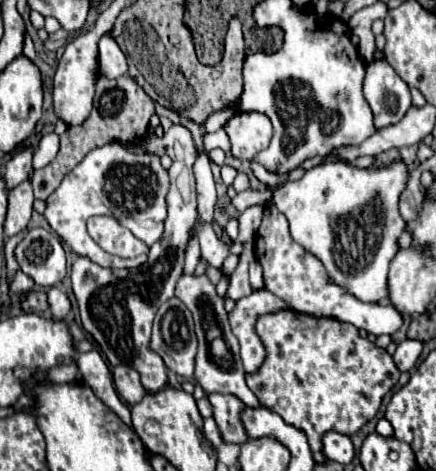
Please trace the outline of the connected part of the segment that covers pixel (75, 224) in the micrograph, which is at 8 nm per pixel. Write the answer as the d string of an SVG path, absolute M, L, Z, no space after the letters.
M113 142L91 150L85 160L63 178L61 186L47 198L45 218L75 254L87 256L105 268L137 268L147 260L145 254L137 258L119 258L103 252L103 248L87 234L87 220L97 214L115 216L141 240L161 238L163 222L167 218L167 190L167 170L161 168L159 156L129 152L119 142Z

